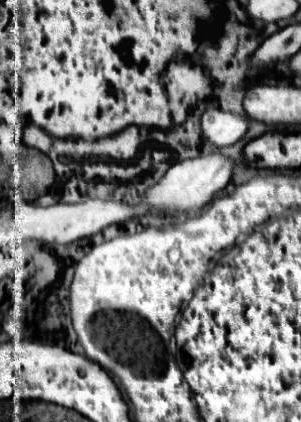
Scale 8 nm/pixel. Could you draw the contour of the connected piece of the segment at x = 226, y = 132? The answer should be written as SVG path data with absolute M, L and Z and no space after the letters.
M209 108L201 118L205 138L217 148L231 146L249 130L249 118L245 114L227 112L221 108Z

